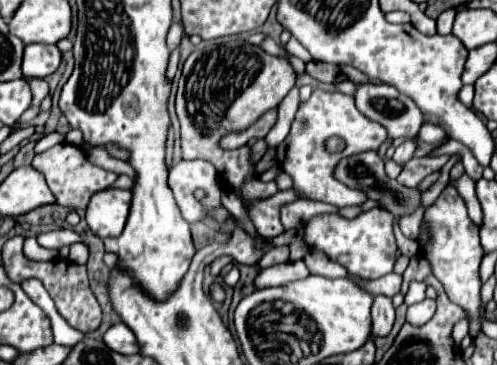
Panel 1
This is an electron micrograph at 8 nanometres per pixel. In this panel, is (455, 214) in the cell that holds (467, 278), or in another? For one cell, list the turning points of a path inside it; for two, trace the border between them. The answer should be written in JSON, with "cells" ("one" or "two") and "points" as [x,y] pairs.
{"cells":"one","points":[[462,251],[453,231]]}

